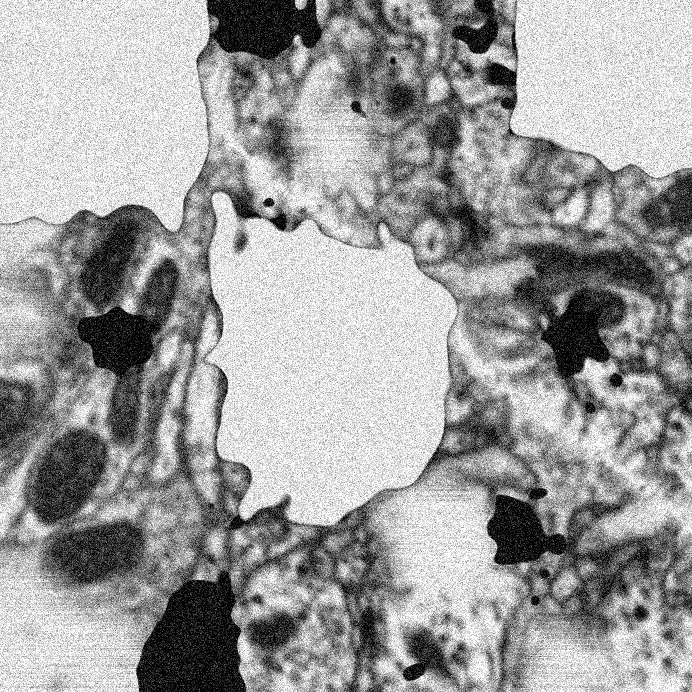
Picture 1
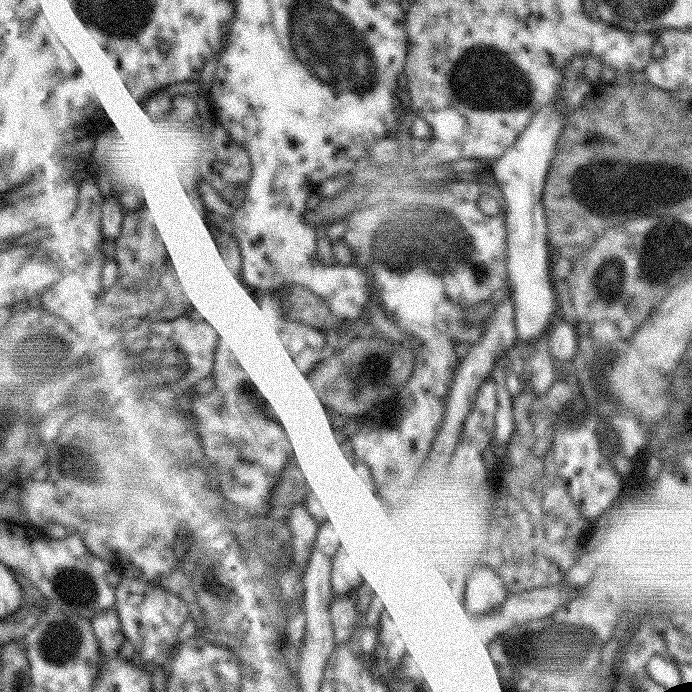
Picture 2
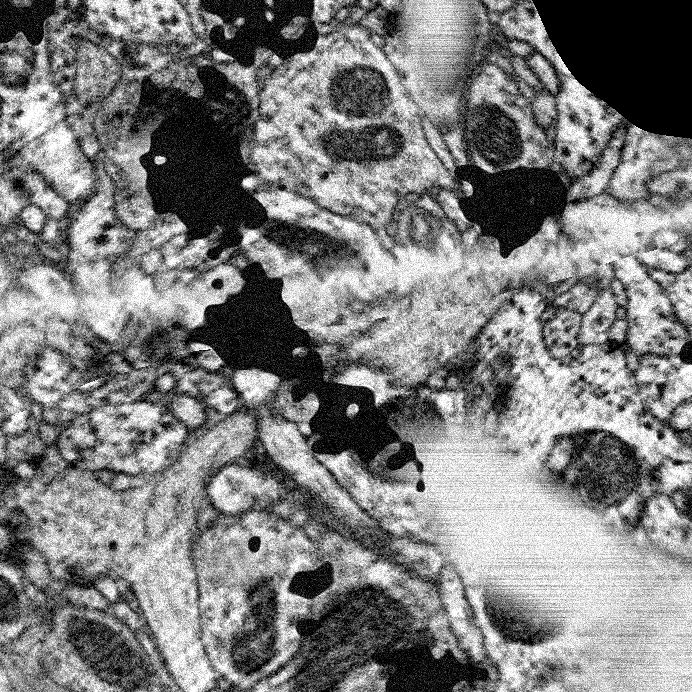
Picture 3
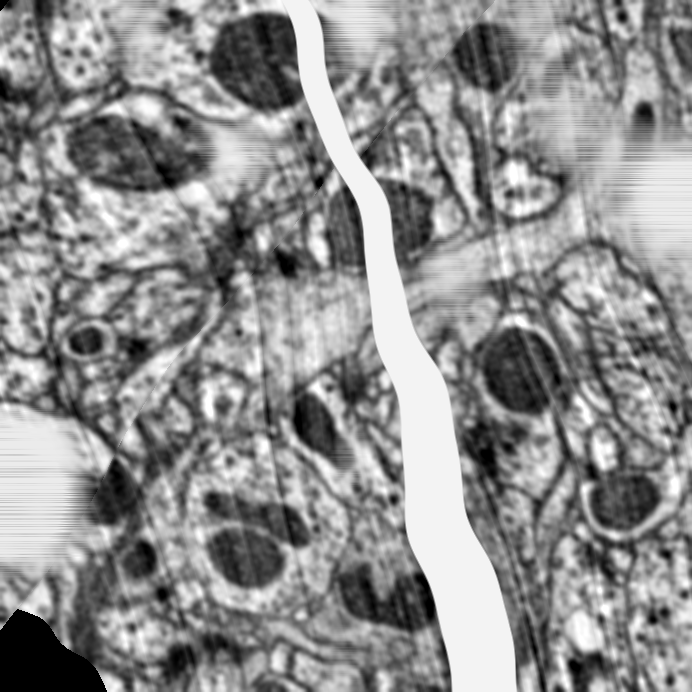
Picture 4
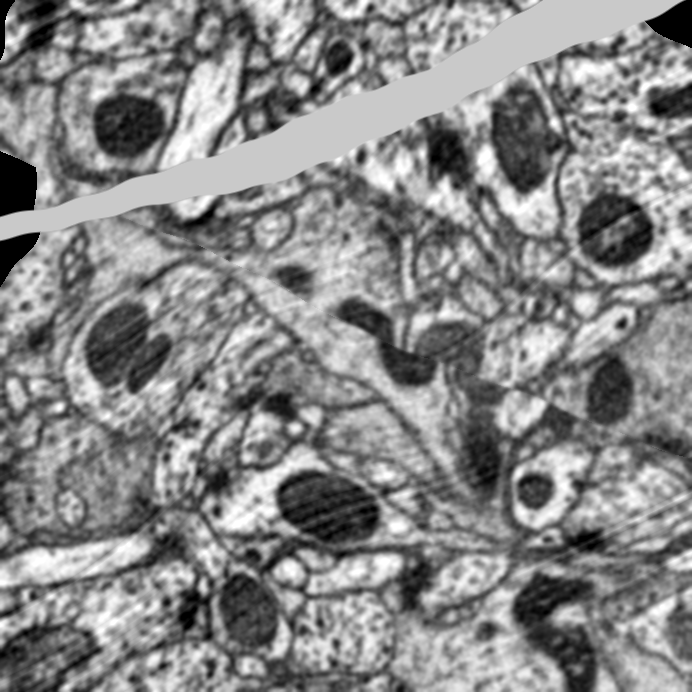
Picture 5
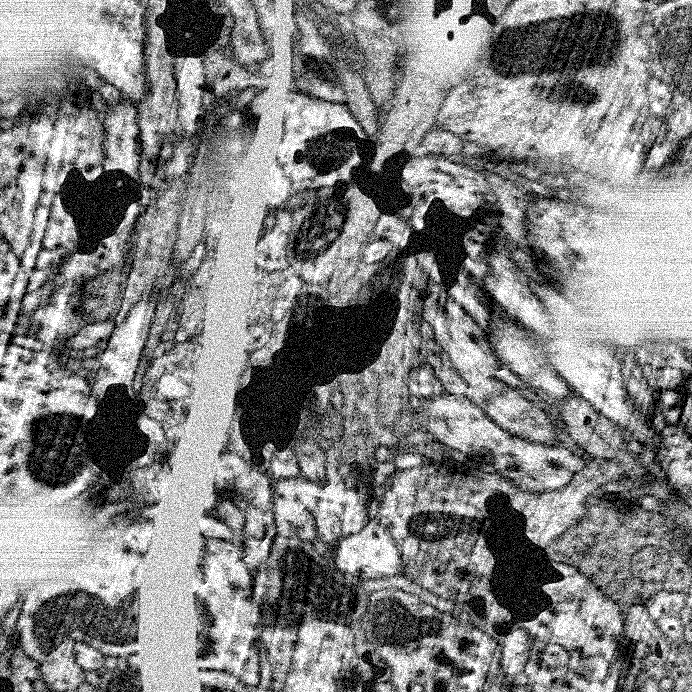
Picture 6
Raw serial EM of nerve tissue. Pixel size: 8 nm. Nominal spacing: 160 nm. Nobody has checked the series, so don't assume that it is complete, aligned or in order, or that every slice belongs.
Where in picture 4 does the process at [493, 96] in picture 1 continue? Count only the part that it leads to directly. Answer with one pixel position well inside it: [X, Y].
[340, 687]

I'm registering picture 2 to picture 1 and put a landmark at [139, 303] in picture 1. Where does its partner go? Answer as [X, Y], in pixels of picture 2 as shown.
[581, 415]

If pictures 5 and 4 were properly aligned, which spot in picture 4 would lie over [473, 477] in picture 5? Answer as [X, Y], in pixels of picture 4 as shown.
[486, 242]

